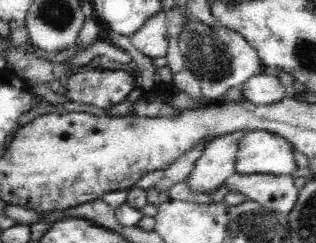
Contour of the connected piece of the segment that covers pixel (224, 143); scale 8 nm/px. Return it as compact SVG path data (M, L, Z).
M237 130L210 141L184 180L191 191L211 193L226 183L226 179L235 173L239 141L246 133L249 133L249 130Z

